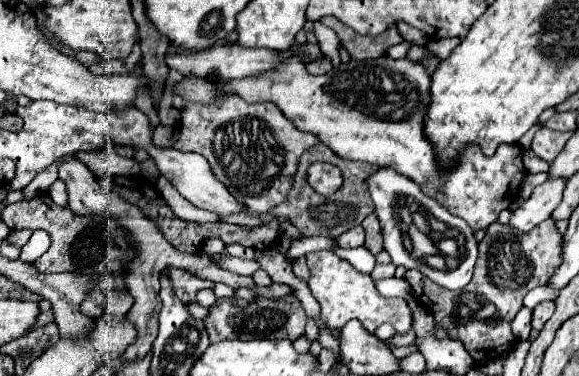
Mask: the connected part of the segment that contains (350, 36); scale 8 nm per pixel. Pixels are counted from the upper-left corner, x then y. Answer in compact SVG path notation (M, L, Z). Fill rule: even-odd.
M326 16L320 22L338 34L340 44L348 50L350 58L354 60L368 60L368 58L384 56L392 44L402 42L402 36L398 34L396 28L388 28L380 36L358 36L352 28L346 28L340 20L334 20L332 16Z

